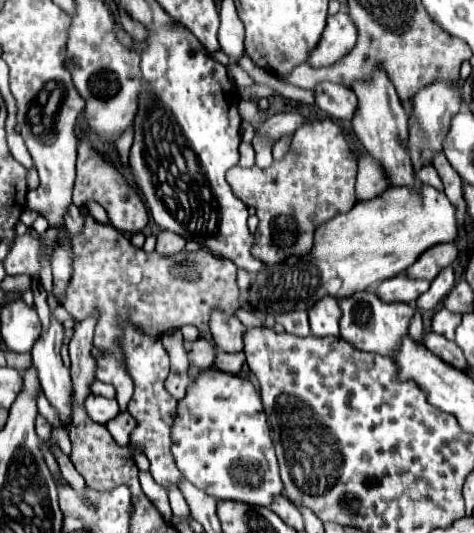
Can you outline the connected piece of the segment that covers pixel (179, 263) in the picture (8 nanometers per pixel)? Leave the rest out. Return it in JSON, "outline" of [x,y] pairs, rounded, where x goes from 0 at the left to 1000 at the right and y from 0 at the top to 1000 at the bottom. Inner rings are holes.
{"outline":[[[169,392],[169,403],[177,411],[177,430],[169,437],[139,437],[139,448],[152,463],[152,520],[139,538],[139,550],[127,557],[127,572],[160,598],[173,602],[190,591],[190,583],[203,576],[209,583],[205,615],[200,615],[196,647],[215,660],[203,674],[203,711],[241,722],[245,730],[245,752],[253,760],[253,771],[266,767],[274,745],[278,745],[278,711],[270,707],[266,692],[257,689],[253,674],[253,649],[245,644],[253,629],[253,602],[274,598],[287,606],[300,621],[312,629],[338,632],[354,617],[380,617],[384,610],[414,610],[426,625],[439,621],[439,591],[451,572],[460,572],[468,583],[489,591],[502,580],[502,535],[498,535],[498,497],[481,486],[451,482],[447,475],[435,475],[430,467],[414,475],[376,475],[363,482],[338,482],[329,471],[312,475],[304,467],[291,467],[266,448],[253,433],[245,433],[236,422],[215,422],[198,407],[190,407],[177,392]]]}

